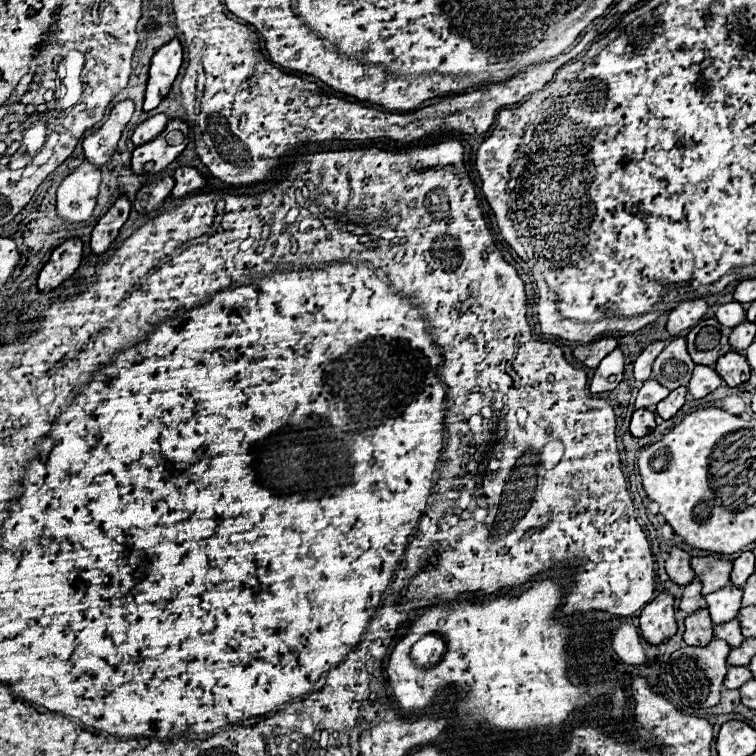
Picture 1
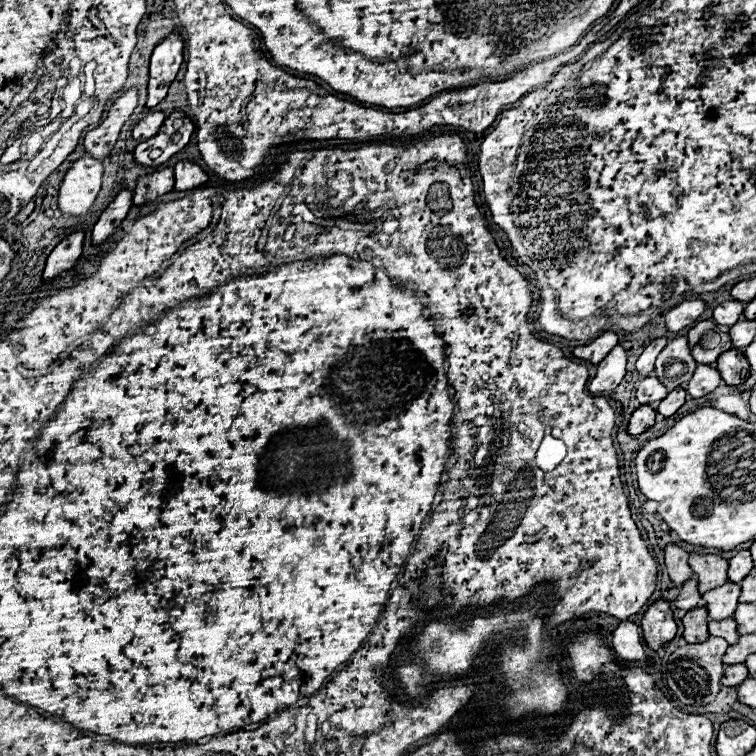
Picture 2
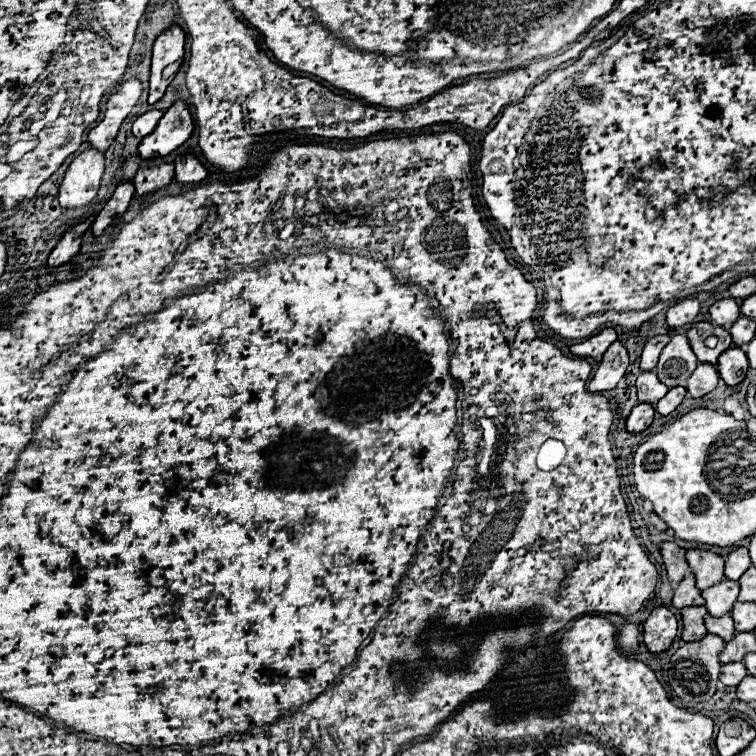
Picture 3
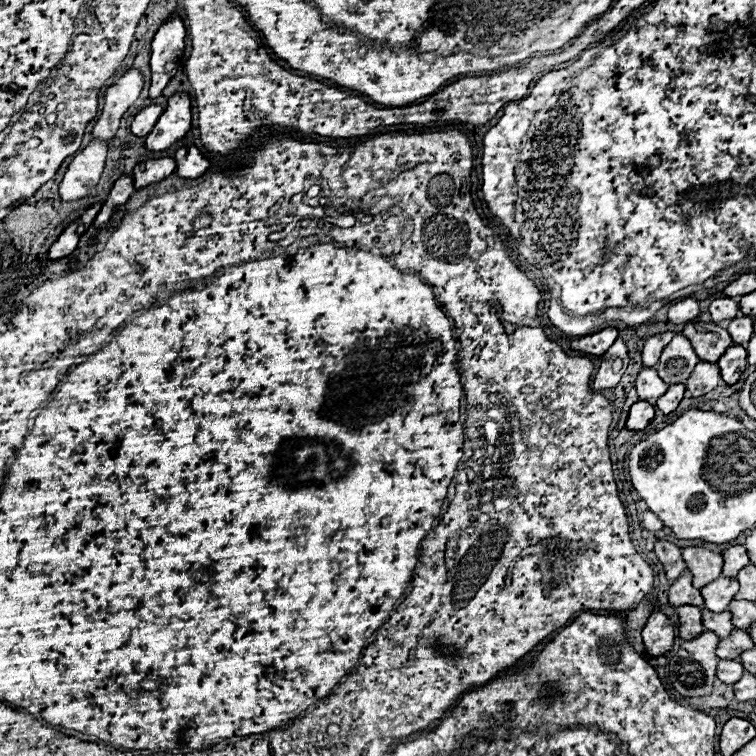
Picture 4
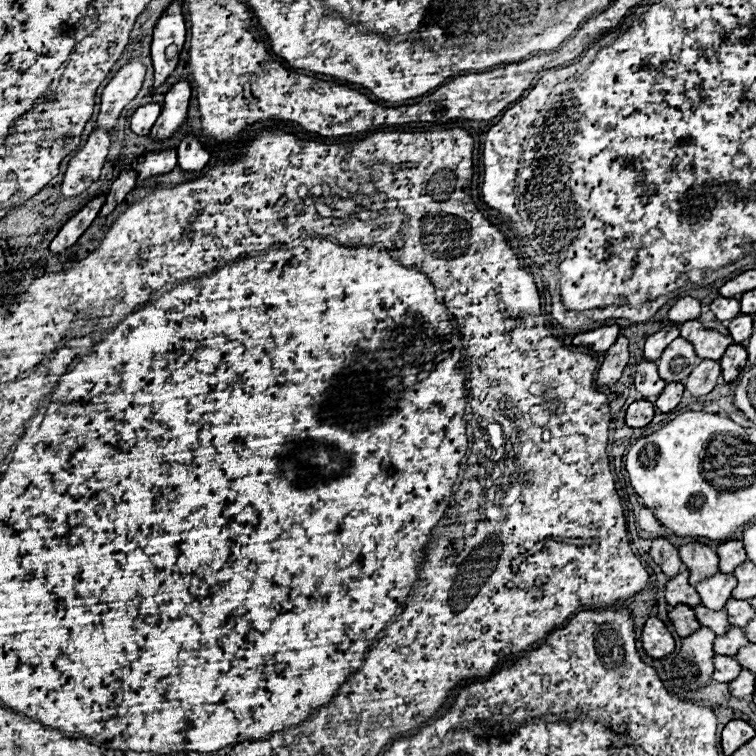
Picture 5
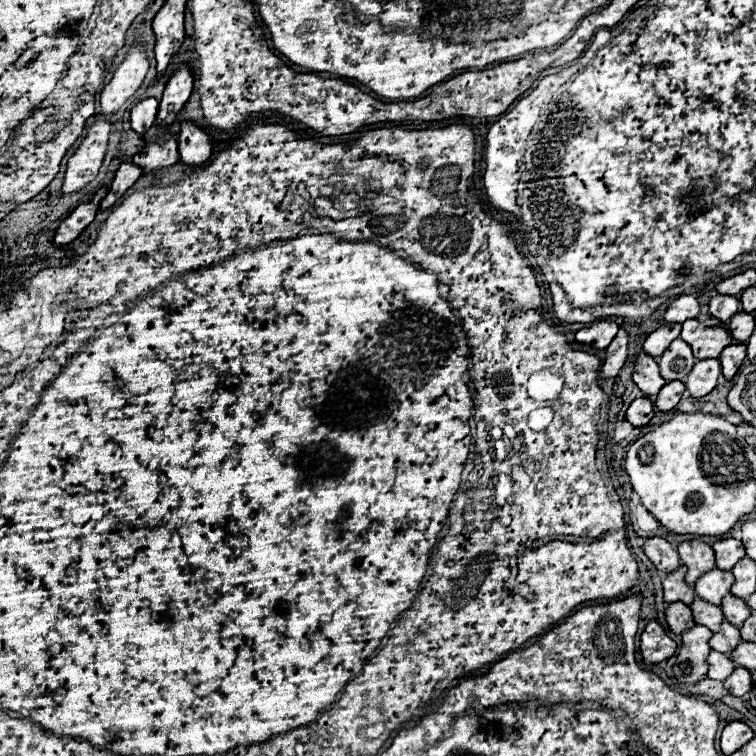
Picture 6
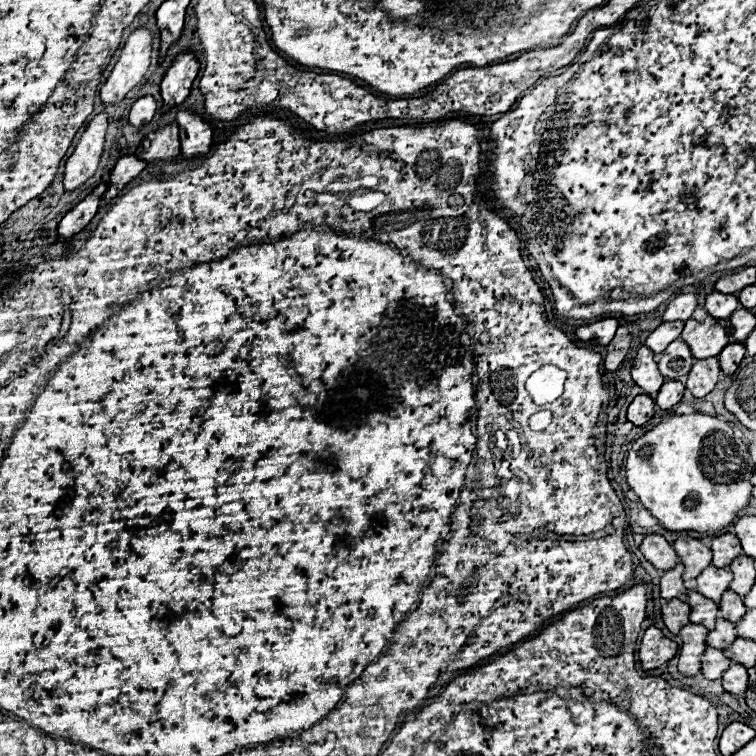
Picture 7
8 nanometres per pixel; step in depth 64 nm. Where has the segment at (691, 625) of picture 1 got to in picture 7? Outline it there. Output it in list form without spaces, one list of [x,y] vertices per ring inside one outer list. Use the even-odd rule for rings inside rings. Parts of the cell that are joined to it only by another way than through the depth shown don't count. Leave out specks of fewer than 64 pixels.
[[[676,598],[668,600],[662,606],[662,620],[672,634],[678,634],[680,626],[688,624],[688,614],[690,614],[690,606],[682,600],[676,600]]]

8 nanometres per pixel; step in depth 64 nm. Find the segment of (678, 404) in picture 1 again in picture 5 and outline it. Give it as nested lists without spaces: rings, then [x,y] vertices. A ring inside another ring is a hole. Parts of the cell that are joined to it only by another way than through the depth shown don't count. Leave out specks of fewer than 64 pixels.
[[[670,382],[670,384],[662,390],[662,394],[658,396],[656,408],[658,408],[660,412],[670,412],[670,410],[674,410],[674,408],[678,406],[680,398],[682,398],[682,392],[684,392],[684,384],[680,384],[680,382]]]

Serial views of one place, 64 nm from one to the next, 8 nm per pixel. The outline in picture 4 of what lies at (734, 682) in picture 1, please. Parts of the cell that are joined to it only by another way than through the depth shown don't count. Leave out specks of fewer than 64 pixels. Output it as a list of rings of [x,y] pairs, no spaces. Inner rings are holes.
[[[718,660],[718,672],[716,672],[716,678],[726,682],[726,684],[732,684],[732,682],[738,682],[740,680],[740,674],[744,672],[744,666],[736,660]]]

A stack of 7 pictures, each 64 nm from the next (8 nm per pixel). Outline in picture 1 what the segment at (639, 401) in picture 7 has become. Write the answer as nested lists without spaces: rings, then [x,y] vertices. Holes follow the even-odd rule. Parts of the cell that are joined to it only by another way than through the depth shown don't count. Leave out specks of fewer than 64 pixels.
[[[640,408],[640,410],[634,410],[632,414],[632,420],[630,420],[630,432],[634,438],[642,438],[646,434],[650,434],[652,430],[656,428],[656,414],[646,410],[646,408]]]

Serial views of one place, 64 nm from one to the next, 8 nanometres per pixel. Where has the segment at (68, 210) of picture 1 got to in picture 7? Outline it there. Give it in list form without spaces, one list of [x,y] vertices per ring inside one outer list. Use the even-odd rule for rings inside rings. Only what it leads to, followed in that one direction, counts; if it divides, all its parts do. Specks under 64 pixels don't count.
[[[96,114],[82,138],[78,140],[72,156],[66,160],[64,166],[64,188],[66,190],[74,190],[80,184],[84,184],[90,176],[94,176],[100,156],[102,156],[102,148],[104,148],[104,136],[106,136],[106,114]]]

